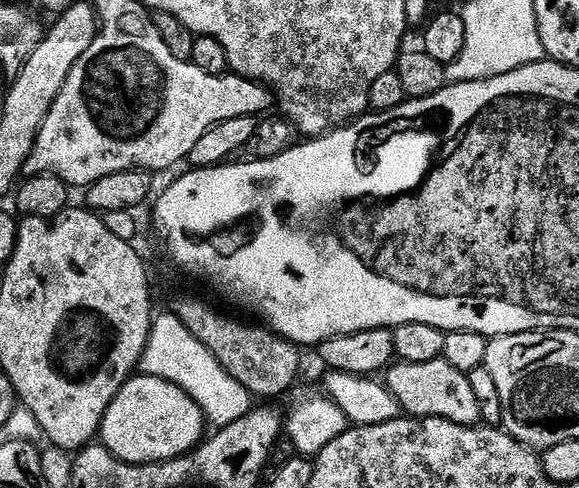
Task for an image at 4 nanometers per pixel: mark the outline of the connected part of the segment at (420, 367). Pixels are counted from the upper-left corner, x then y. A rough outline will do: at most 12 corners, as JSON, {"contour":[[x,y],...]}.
{"contour":[[444,358],[392,363],[385,383],[408,417],[472,426],[470,375]]}

